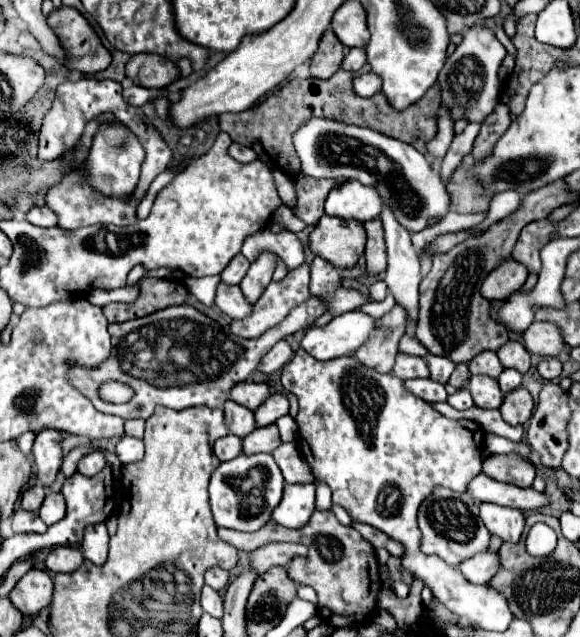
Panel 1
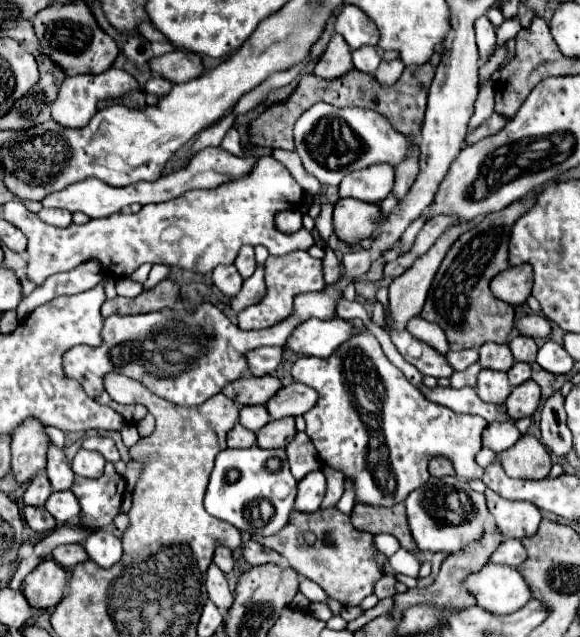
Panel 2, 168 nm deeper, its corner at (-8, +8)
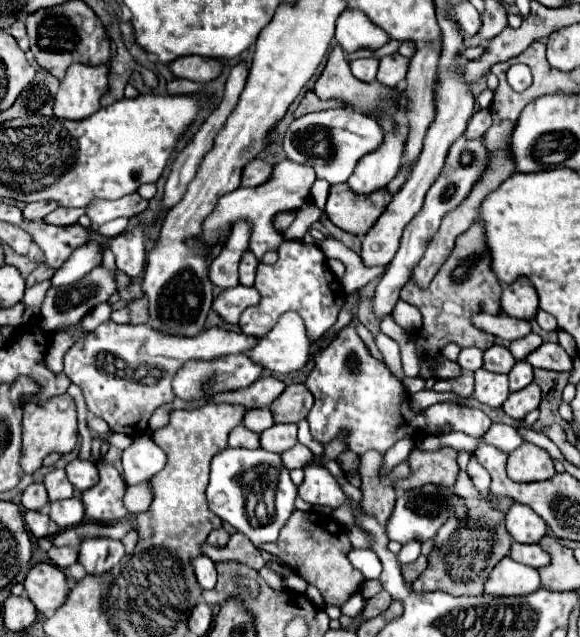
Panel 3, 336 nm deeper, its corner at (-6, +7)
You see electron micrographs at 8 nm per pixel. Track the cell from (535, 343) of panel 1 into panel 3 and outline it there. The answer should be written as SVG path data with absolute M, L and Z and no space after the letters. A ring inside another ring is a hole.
M477 314L473 316L473 324L493 336L505 338L505 340L517 340L523 338L531 332L531 322L529 320L517 320L507 314L491 316L491 314Z

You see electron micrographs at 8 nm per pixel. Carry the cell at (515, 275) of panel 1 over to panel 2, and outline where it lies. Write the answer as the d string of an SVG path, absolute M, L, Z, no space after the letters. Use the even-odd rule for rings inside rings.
M531 265L509 267L491 281L493 295L509 305L523 305L531 295L531 287L533 287Z

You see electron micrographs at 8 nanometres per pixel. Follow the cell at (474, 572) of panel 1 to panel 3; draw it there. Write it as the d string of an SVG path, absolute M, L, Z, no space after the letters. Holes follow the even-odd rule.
M513 542L513 548L509 550L509 558L521 562L521 564L527 564L527 566L533 566L533 568L541 568L549 562L549 556L541 550L539 544L519 544L519 542Z

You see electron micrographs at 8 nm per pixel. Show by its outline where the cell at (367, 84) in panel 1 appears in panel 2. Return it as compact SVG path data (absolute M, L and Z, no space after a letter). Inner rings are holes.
M401 59L381 61L379 69L375 71L375 77L377 77L377 79L379 79L379 83L383 83L383 85L393 85L393 83L401 77L403 69L405 69L405 65L403 65L403 61L401 61Z

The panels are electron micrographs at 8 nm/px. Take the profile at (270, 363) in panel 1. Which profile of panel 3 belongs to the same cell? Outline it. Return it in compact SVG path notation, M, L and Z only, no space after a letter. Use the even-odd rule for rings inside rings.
M245 354L223 356L223 358L211 360L211 362L193 360L193 362L187 362L181 368L181 372L177 372L177 376L173 380L173 390L183 400L199 400L199 398L223 392L223 390L245 388L245 386L253 384L257 378L261 378L261 372L263 372L261 364L253 364L253 360L249 360Z

